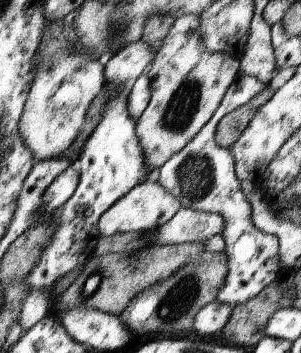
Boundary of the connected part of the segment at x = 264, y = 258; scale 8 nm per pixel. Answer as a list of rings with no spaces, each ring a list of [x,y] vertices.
[[[238,75],[211,120],[155,174],[158,183],[179,200],[181,207],[223,216],[225,222],[222,236],[226,244],[228,273],[216,299],[232,307],[255,298],[263,288],[267,288],[285,271],[280,261],[279,240],[275,234],[256,228],[251,220],[251,204],[241,191],[231,149],[215,144],[217,126],[223,116],[247,104],[259,92],[265,90],[266,86],[255,76]]]

